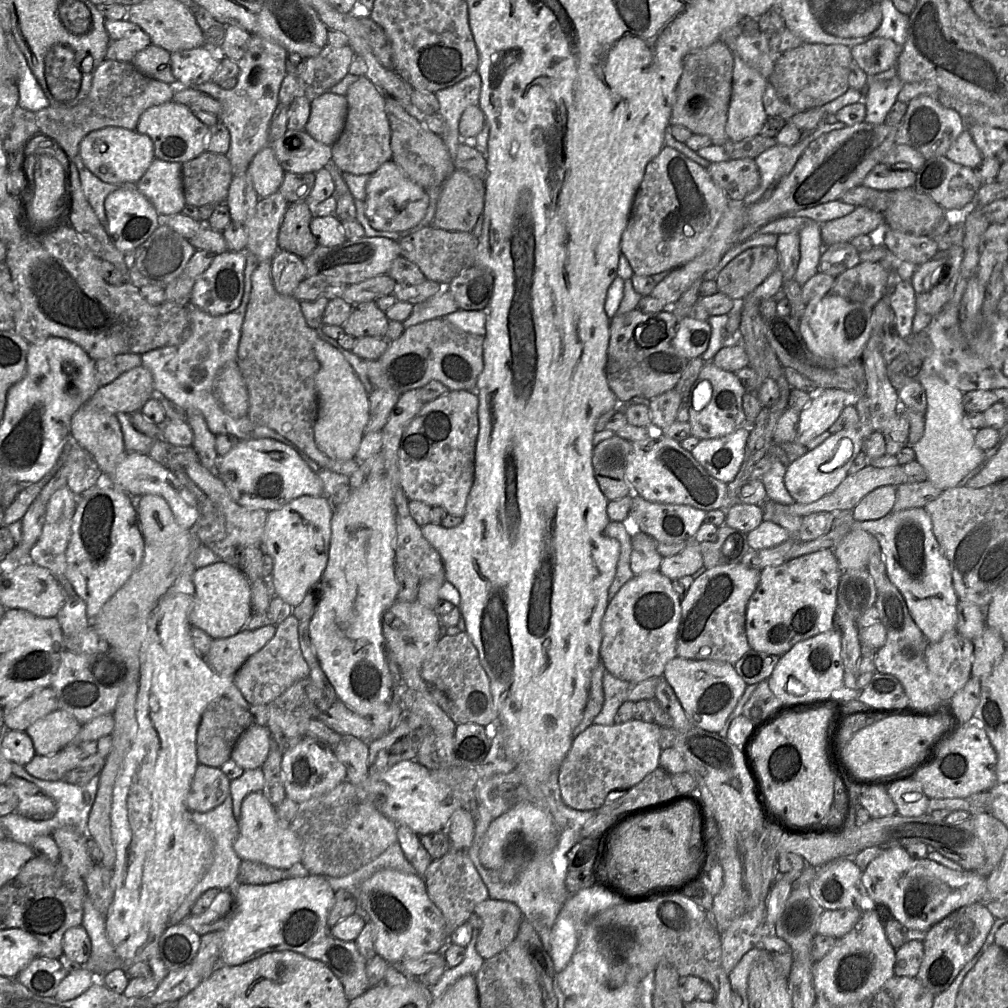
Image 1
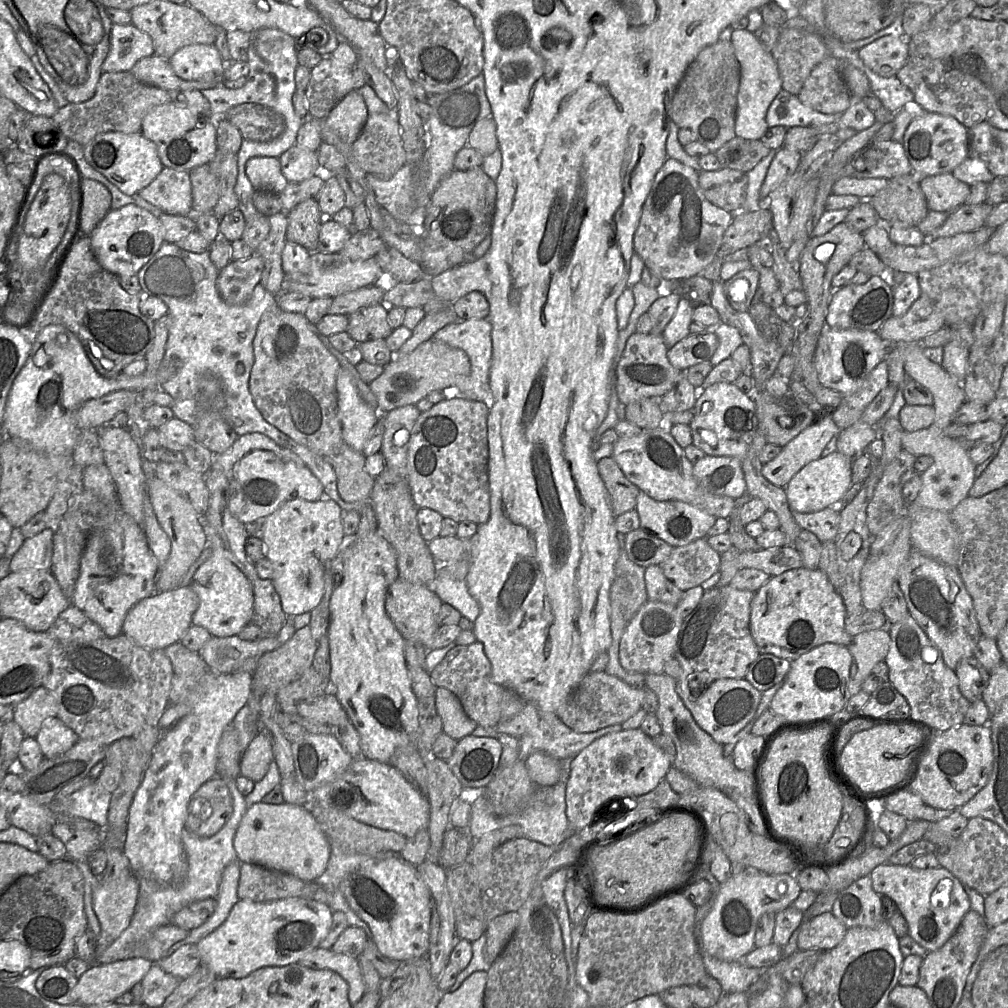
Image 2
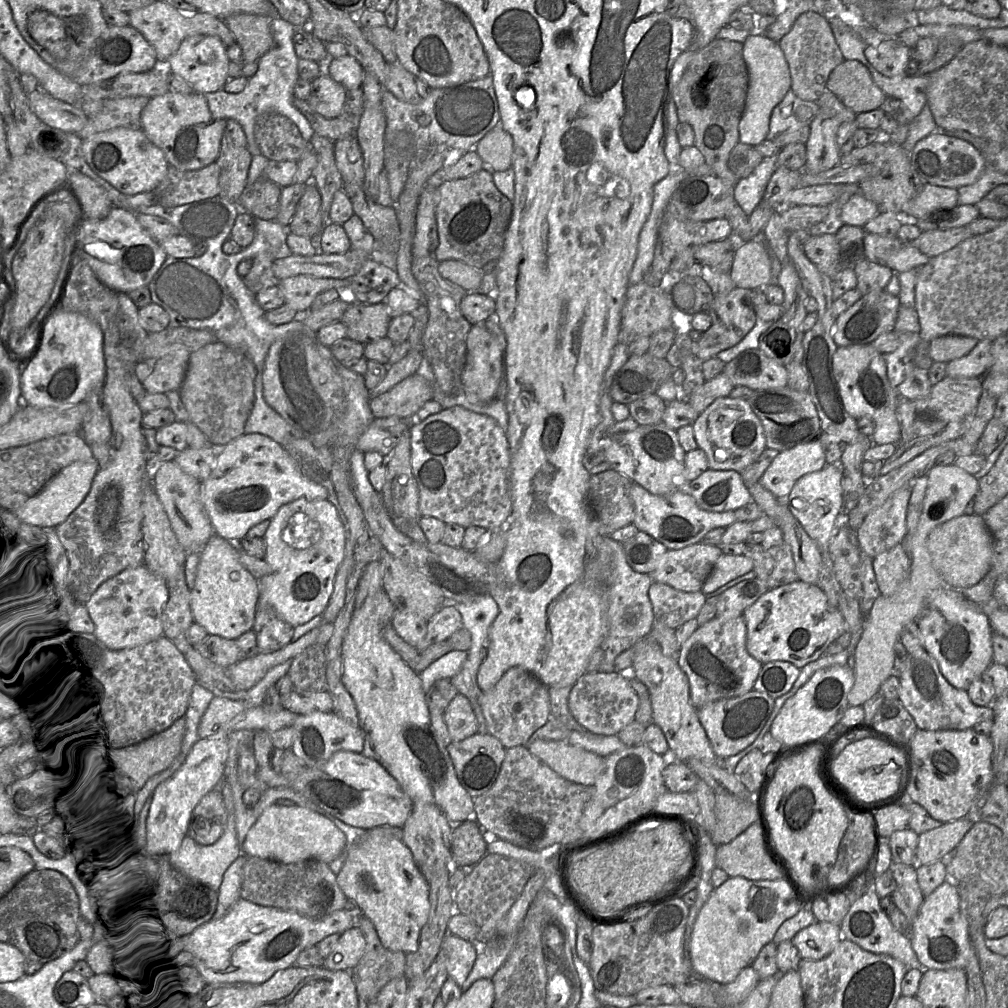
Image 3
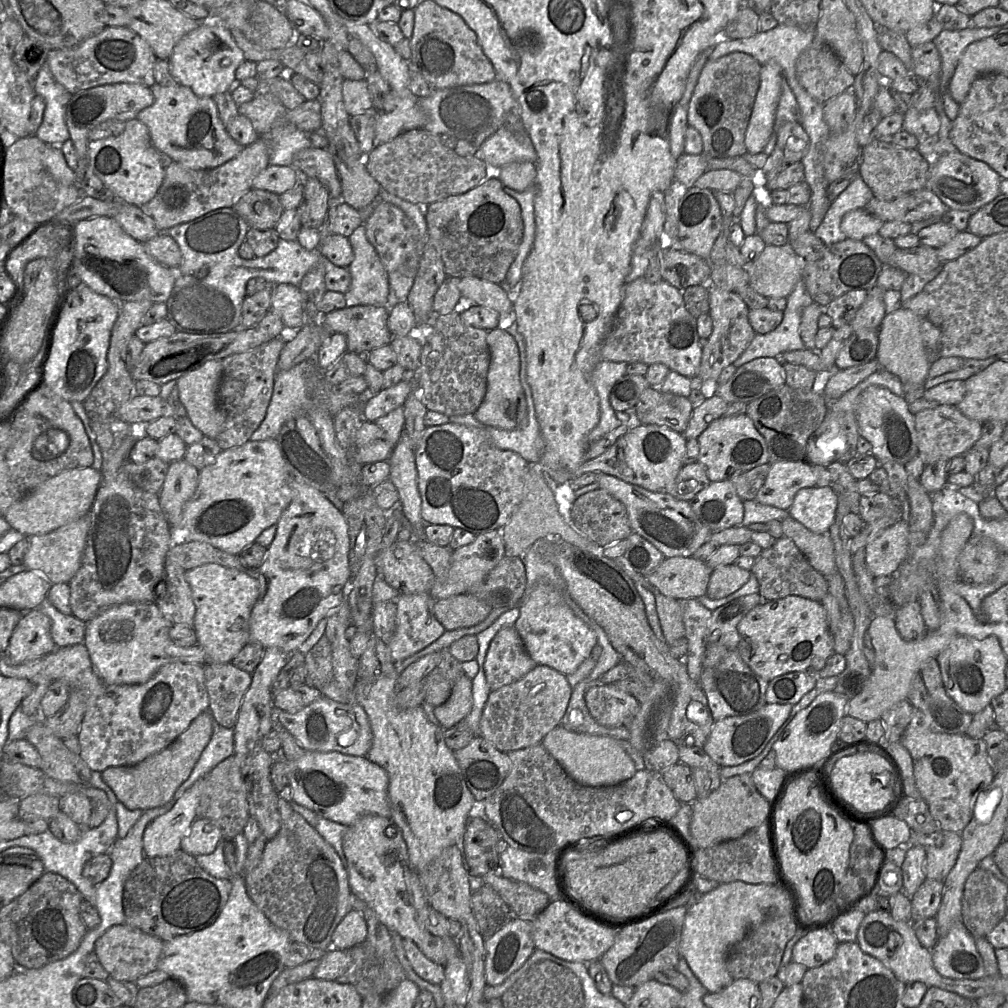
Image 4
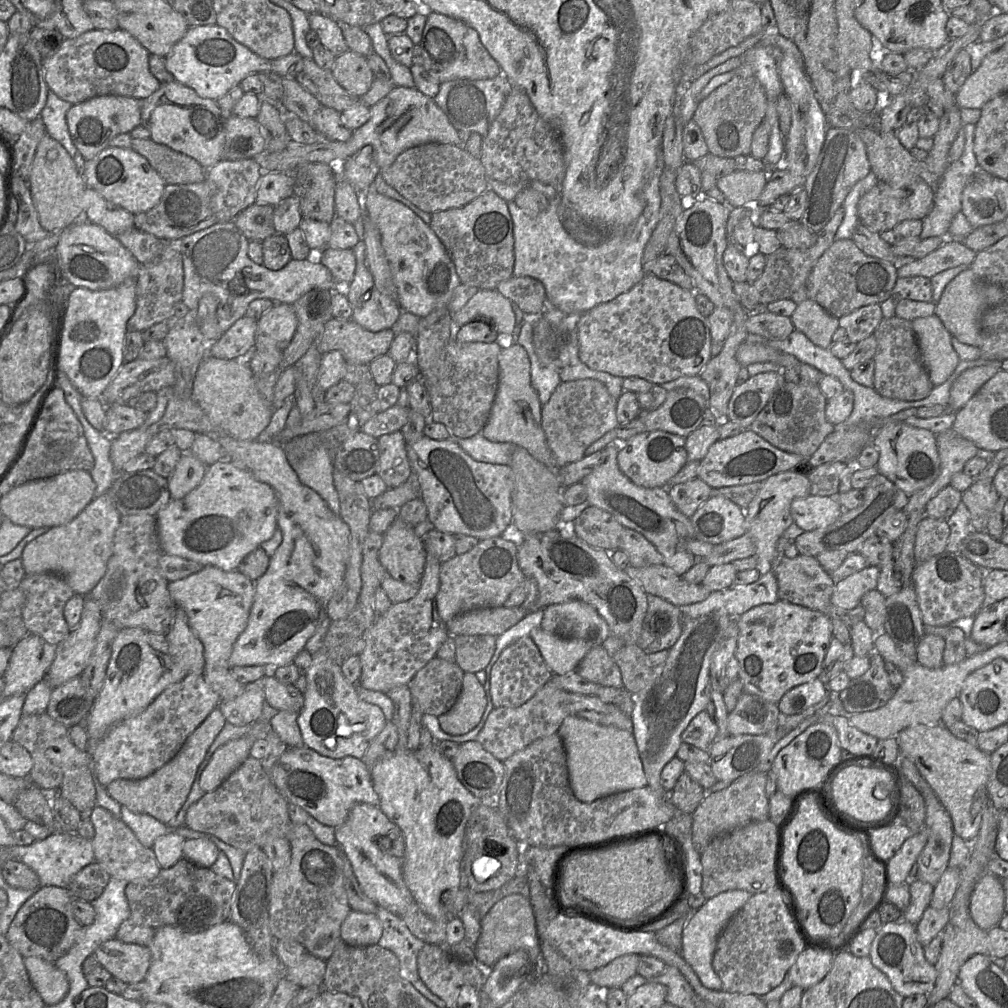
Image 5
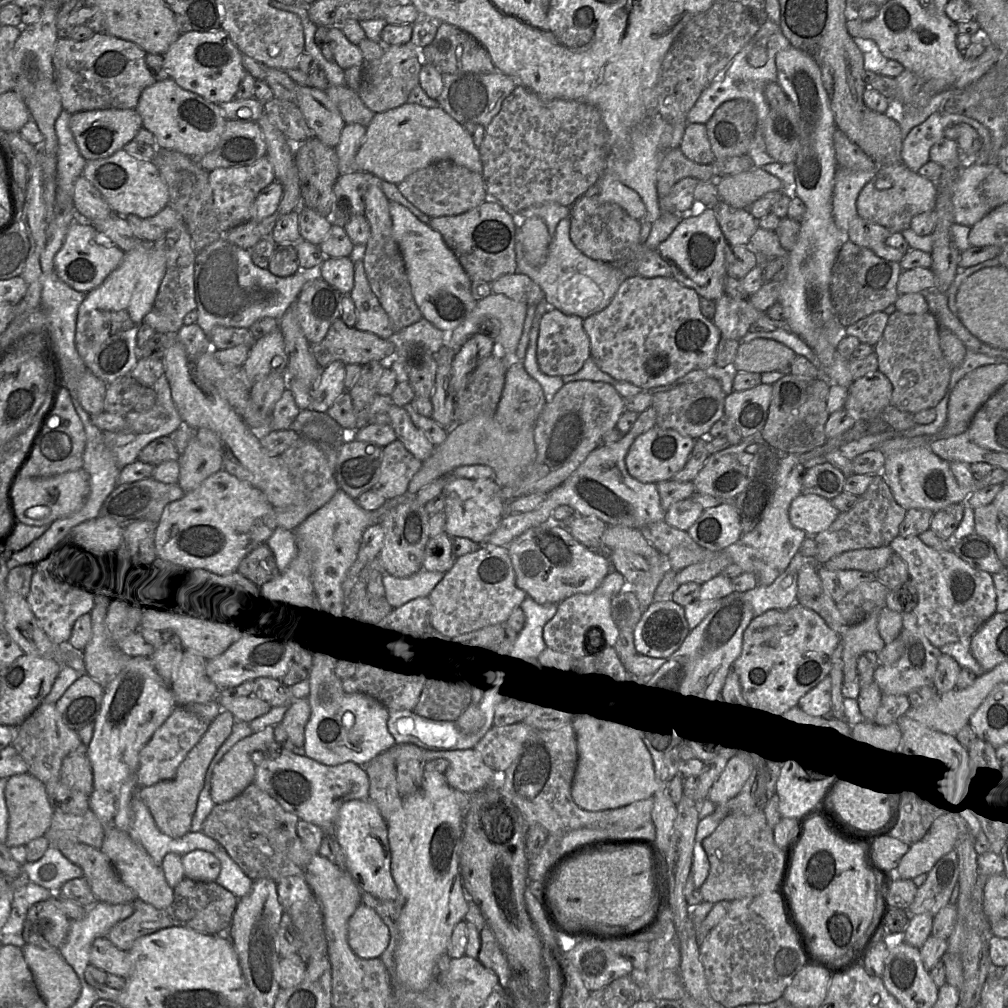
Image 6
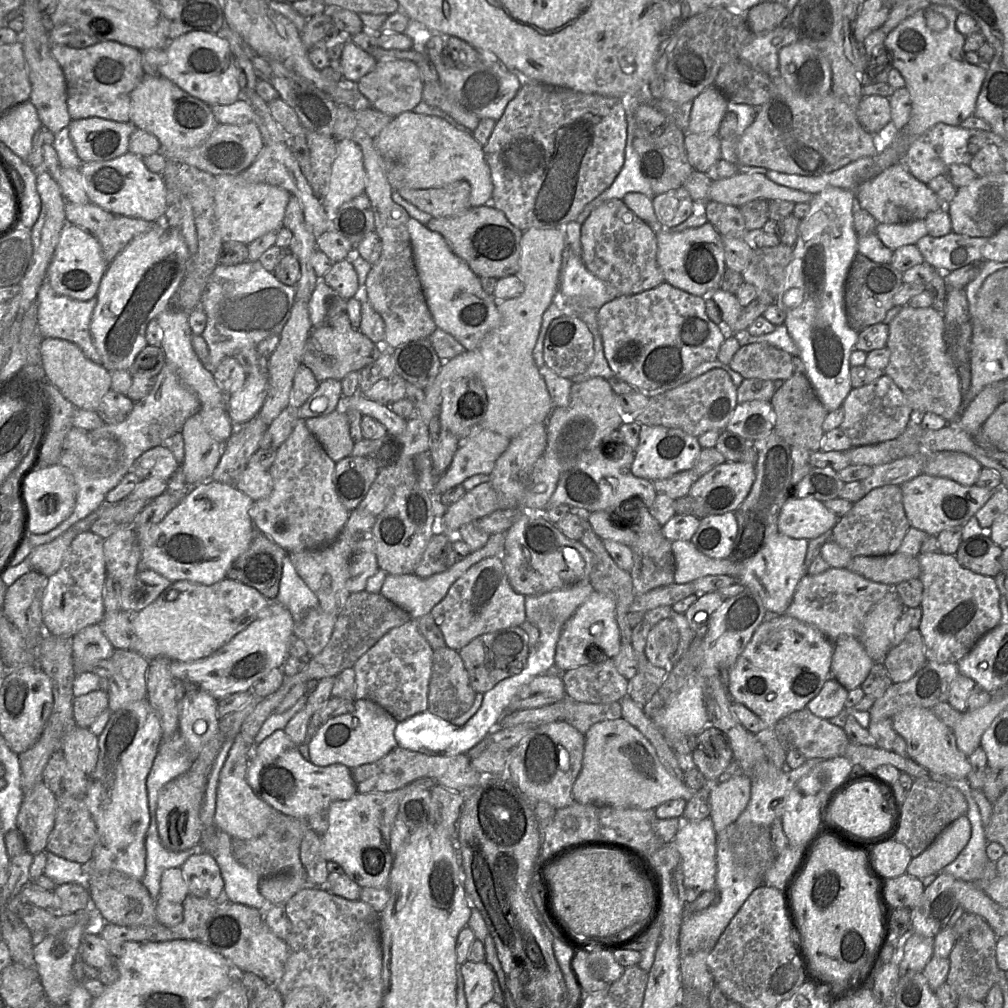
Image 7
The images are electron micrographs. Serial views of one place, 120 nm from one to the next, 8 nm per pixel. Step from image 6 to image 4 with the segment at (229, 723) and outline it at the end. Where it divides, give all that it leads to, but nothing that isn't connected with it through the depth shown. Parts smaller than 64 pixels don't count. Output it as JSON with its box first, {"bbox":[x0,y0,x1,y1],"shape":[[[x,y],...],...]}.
{"bbox":[101,711,215,810],"shape":[[[206,711],[200,714],[174,742],[162,751],[132,766],[110,767],[102,771],[101,778],[113,791],[117,800],[129,810],[148,809],[173,804],[185,792],[184,782],[190,777],[203,750],[209,744],[215,721]]]}

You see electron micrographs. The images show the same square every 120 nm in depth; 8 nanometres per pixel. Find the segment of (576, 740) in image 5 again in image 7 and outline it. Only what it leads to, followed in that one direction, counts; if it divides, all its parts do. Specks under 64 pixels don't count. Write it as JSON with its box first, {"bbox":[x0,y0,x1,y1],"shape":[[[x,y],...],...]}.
{"bbox":[572,717,695,810],"shape":[[[623,717],[595,723],[584,736],[582,769],[572,788],[576,802],[648,810],[669,800],[693,798],[695,790],[668,773],[649,740]]]}

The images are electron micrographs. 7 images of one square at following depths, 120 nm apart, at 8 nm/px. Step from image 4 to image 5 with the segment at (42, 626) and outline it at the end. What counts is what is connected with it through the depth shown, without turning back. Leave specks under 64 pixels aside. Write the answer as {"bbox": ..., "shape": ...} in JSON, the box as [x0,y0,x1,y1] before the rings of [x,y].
{"bbox":[3,632,56,698],"shape":[[[28,632],[13,647],[8,667],[3,675],[4,698],[27,694],[36,684],[45,679],[55,658],[56,646],[40,636]]]}

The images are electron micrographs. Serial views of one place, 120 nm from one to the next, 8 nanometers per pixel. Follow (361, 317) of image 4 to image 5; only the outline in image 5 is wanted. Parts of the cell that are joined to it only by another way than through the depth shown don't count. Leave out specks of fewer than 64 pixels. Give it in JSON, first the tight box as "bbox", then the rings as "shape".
{"bbox":[318,318,394,364],"shape":[[[331,318],[324,326],[318,349],[322,354],[340,351],[348,363],[367,364],[389,352],[394,339],[391,329],[371,332],[353,319]]]}

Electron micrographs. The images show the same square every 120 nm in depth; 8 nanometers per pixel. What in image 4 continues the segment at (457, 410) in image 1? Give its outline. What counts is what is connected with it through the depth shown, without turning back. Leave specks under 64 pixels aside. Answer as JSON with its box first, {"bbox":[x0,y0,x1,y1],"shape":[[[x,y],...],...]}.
{"bbox":[415,421,529,535],"shape":[[[451,421],[424,430],[416,447],[415,464],[425,523],[447,524],[475,535],[501,531],[508,523],[522,499],[529,463],[513,451],[496,447],[485,433],[486,427],[474,428]]]}

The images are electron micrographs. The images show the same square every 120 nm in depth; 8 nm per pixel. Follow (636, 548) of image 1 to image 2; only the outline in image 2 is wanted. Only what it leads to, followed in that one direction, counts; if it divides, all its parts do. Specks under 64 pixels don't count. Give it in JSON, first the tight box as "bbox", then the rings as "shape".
{"bbox":[645,565,683,606],"shape":[[[661,565],[645,568],[645,585],[648,600],[677,606],[683,597],[683,591],[665,577]]]}

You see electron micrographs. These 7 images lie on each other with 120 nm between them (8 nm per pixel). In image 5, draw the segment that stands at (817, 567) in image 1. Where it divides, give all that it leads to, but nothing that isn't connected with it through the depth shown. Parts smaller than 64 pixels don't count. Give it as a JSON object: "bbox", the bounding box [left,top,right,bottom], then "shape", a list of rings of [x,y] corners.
{"bbox":[735,600,833,704],"shape":[[[778,600],[775,603],[754,606],[737,618],[738,636],[735,657],[738,662],[738,676],[744,692],[757,696],[766,702],[777,704],[792,688],[811,682],[823,672],[823,662],[833,635],[832,620],[824,613]]]}

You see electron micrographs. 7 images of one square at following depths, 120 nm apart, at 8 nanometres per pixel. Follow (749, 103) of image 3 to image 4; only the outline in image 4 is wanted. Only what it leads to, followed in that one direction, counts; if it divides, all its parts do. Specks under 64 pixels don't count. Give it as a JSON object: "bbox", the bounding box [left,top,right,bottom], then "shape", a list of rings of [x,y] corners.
{"bbox":[745,64,783,154],"shape":[[[777,64],[761,65],[760,86],[745,133],[745,146],[751,154],[763,152],[773,133],[783,80]]]}

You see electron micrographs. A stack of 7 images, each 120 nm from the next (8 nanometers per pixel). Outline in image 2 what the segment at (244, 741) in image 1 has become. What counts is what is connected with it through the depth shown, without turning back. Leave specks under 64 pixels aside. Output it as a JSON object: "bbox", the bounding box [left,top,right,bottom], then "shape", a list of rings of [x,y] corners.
{"bbox":[239,731,273,783],"shape":[[[261,731],[242,752],[239,761],[240,772],[254,783],[258,782],[267,773],[271,761],[273,761],[272,743]]]}

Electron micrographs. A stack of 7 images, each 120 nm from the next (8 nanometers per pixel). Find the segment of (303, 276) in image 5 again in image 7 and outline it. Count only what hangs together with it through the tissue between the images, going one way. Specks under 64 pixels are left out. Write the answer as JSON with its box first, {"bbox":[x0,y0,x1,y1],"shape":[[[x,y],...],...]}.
{"bbox":[201,260,296,373],"shape":[[[247,260],[231,266],[218,263],[201,296],[202,309],[207,316],[205,329],[201,333],[209,350],[208,361],[203,363],[206,368],[212,373],[224,357],[234,357],[238,349],[257,347],[260,341],[274,335],[279,336],[290,318],[295,295],[296,286],[287,286],[281,283],[259,261]]]}

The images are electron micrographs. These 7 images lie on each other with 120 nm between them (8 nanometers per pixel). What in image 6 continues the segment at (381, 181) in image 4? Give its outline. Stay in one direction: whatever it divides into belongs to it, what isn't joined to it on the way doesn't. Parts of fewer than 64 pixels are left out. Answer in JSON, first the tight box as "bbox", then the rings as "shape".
{"bbox":[397,160,487,218],"shape":[[[440,160],[419,169],[397,185],[400,193],[431,218],[454,216],[479,206],[487,199],[482,174],[468,170],[451,160]]]}

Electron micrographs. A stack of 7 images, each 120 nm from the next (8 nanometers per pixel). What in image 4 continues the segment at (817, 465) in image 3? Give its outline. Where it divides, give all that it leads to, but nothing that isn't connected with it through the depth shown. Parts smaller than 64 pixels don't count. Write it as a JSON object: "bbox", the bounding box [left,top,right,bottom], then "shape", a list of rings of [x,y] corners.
{"bbox":[756,459,818,510],"shape":[[[775,459],[756,500],[764,505],[787,510],[791,507],[796,493],[807,487],[816,486],[818,469],[806,460]]]}

